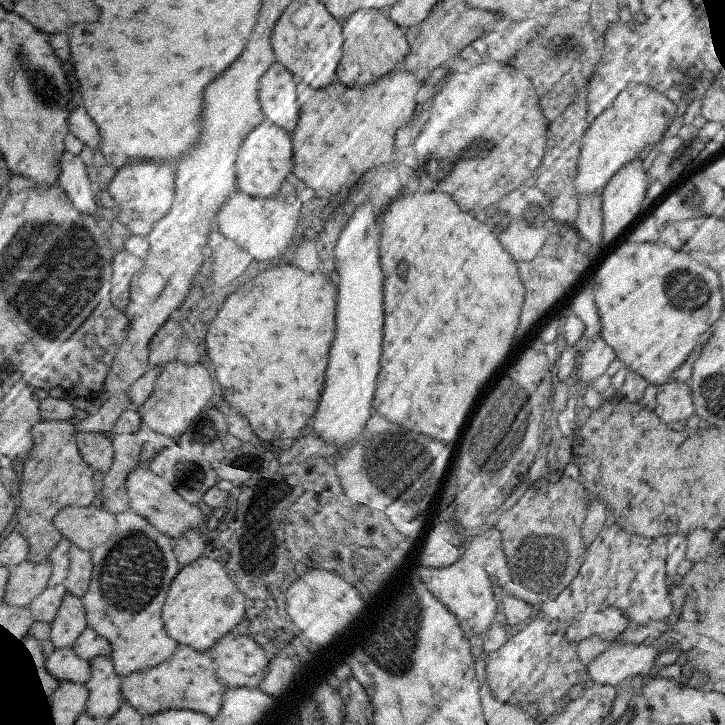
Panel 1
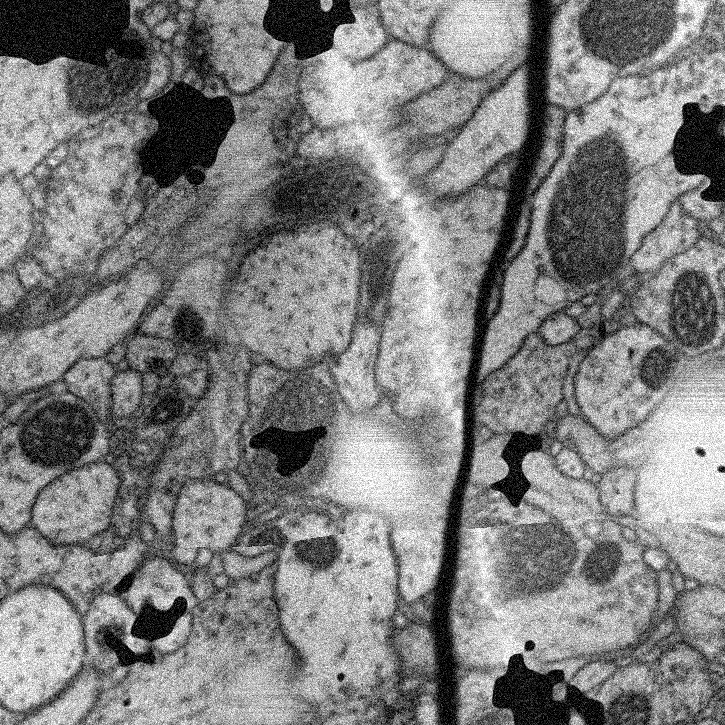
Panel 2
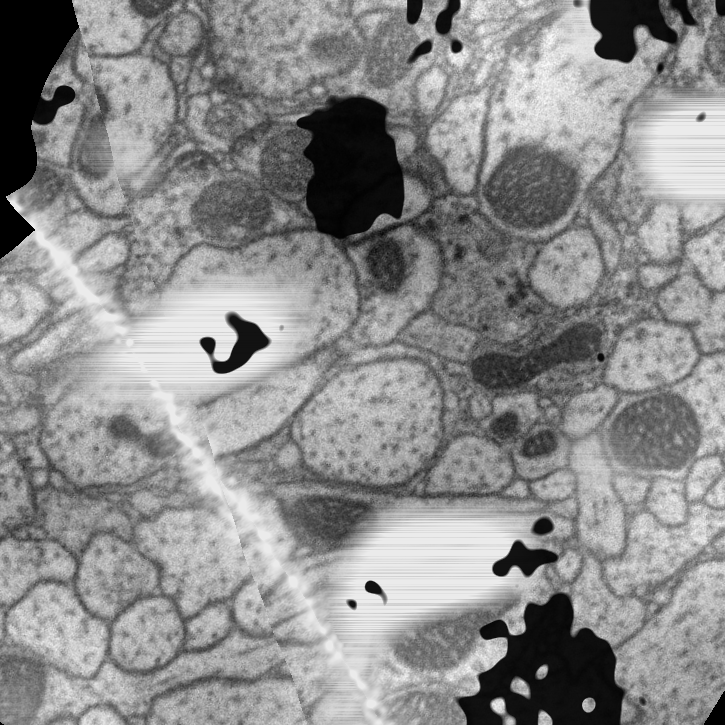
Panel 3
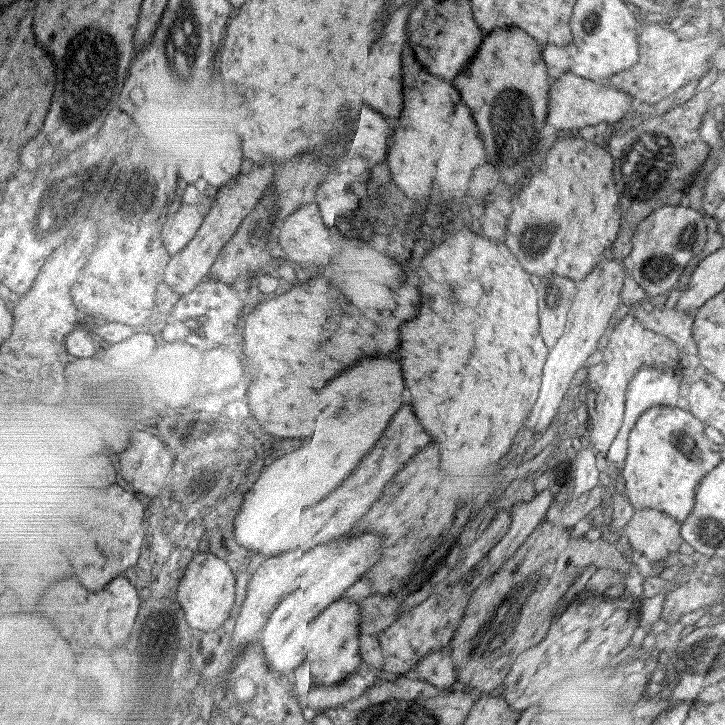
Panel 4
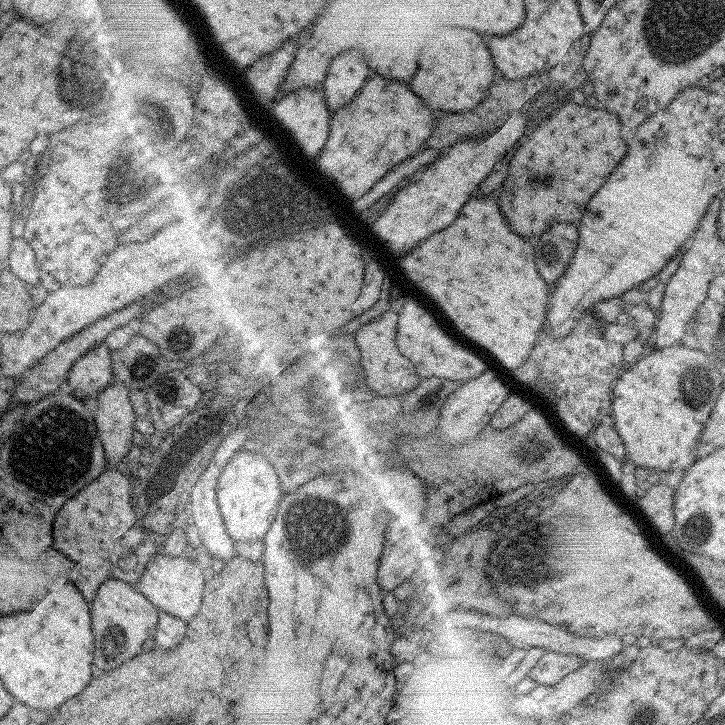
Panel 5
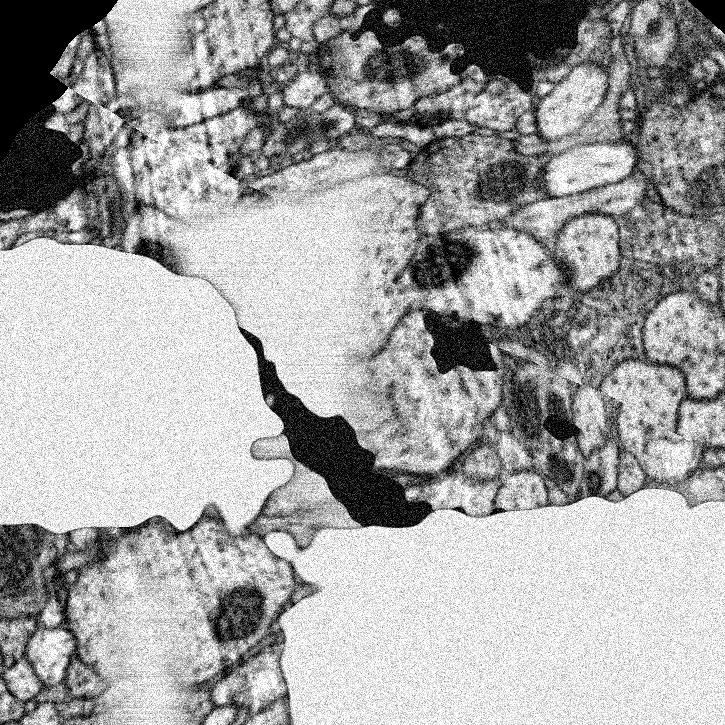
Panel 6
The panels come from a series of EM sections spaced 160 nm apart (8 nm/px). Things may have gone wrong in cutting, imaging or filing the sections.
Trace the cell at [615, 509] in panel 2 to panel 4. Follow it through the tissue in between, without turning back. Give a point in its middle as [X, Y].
[656, 534]

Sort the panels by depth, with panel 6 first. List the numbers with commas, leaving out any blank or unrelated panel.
6, 4, 1, 3, 5, 2

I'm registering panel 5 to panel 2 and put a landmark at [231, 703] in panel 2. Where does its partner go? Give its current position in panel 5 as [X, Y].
[233, 697]

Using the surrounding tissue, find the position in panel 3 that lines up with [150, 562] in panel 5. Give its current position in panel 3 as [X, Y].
[671, 287]

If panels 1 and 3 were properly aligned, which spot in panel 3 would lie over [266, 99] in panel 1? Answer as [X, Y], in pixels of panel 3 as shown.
[223, 623]

